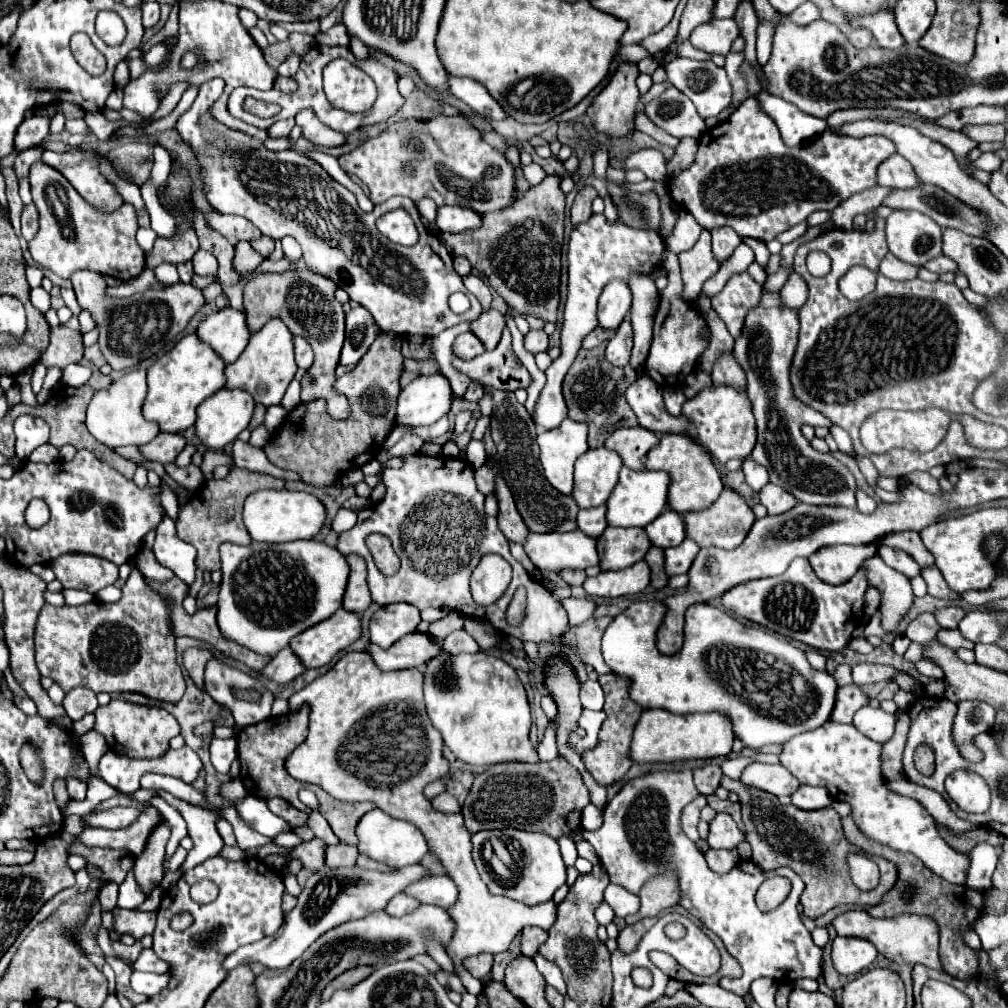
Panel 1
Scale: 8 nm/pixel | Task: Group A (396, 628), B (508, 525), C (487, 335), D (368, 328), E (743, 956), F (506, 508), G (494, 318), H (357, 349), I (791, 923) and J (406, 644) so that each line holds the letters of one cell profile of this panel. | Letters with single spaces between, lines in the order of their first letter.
A
B F
C G
D H
E I
J

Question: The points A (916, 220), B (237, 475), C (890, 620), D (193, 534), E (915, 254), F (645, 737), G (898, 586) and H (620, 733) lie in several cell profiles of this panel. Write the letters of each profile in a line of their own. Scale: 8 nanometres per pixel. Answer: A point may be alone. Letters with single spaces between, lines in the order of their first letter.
A E
B D
C G
F
H

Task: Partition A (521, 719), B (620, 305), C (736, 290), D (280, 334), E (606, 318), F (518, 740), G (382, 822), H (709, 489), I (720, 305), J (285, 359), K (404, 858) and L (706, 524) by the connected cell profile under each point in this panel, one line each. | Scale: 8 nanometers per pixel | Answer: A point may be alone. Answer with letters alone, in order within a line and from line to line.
A F
B E
C I
D J
G K
H
L

